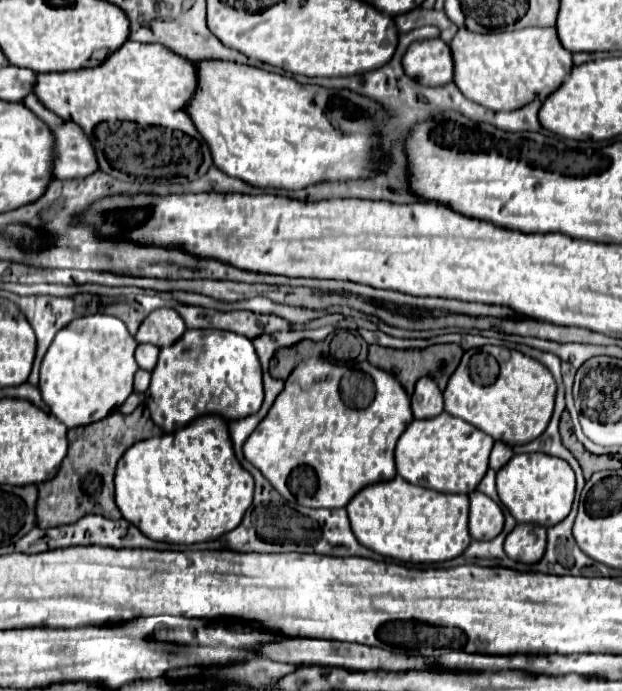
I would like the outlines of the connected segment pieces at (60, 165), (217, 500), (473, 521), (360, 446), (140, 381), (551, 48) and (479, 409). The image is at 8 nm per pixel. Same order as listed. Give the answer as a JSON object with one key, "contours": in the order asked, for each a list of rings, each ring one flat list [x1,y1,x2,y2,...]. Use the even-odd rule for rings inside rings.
{"contours":[[[35,94,27,96,23,104,35,112,55,134,55,178,73,180,91,176,91,172,99,170,99,164,95,160,95,148,91,148,91,140,83,136,83,130,71,122,71,120,59,120,53,112,47,112,39,100,35,100]],[[201,416,173,434,133,444,117,464,115,502,125,520,135,524,147,538,173,544,195,544,223,536,239,526,253,500,253,476,237,462,221,416]],[[483,492,469,494,469,532,475,540,491,540,503,530,501,508]],[[311,358,297,364,289,374,271,412,243,444,243,454,289,502,309,508,343,508,361,488,395,478,395,444,411,420,411,400,389,372,371,366,367,360,351,368,331,364,327,358]],[[137,370,135,372,135,392,145,392,149,388,149,380,151,380,151,372]],[[459,28,451,40,451,52,455,62,455,84,473,102,489,110,517,110,531,100,545,100,551,96,571,74,573,54,563,48,555,28,525,28,525,30,503,30,497,34,477,34,467,28]],[[481,346,465,352,461,364,451,374,443,396,445,410,451,416,473,424,495,440,515,446,535,440,547,428,555,404,555,380,551,372,547,372,539,360,531,360,531,356,503,346],[491,352,495,352,495,358],[491,380,495,382,491,384]]]}

